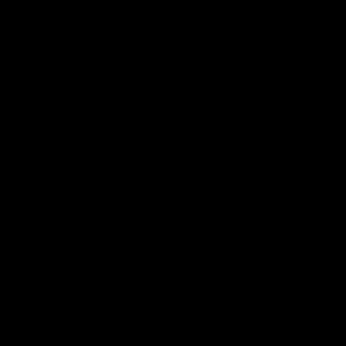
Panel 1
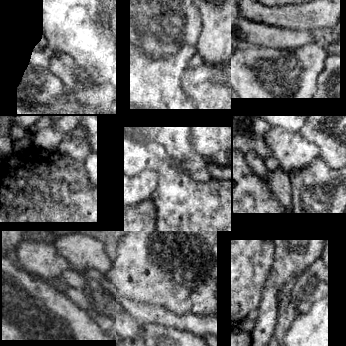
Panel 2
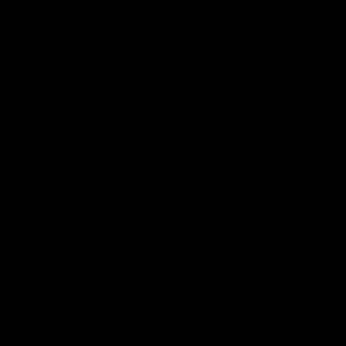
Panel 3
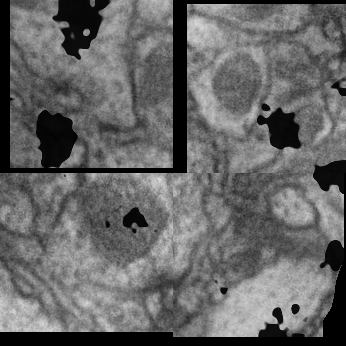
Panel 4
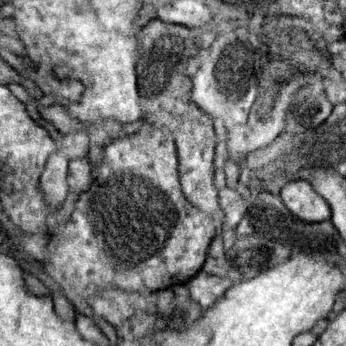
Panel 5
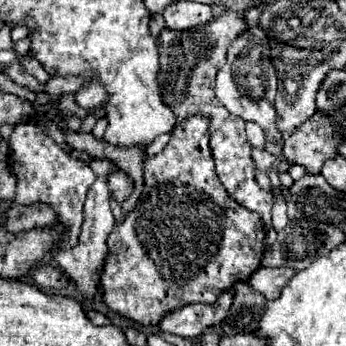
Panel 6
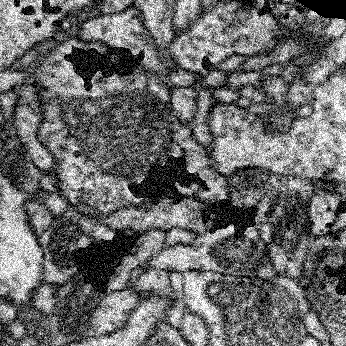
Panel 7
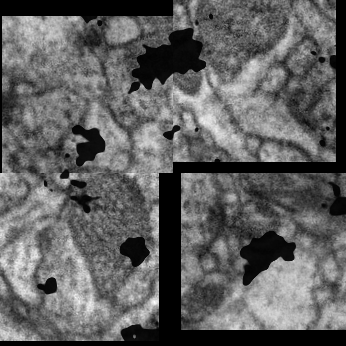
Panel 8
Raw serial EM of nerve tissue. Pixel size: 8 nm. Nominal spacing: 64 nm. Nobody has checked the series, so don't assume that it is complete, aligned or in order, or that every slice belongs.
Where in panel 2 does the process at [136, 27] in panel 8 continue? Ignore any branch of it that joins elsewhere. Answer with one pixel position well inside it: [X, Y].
[257, 35]

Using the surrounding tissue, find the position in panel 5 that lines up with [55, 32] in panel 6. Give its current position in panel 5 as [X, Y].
[47, 0]

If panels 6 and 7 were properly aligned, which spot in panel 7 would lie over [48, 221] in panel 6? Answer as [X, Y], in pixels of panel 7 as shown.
[176, 16]

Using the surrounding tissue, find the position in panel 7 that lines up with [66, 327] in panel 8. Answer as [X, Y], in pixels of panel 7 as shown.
[42, 53]

